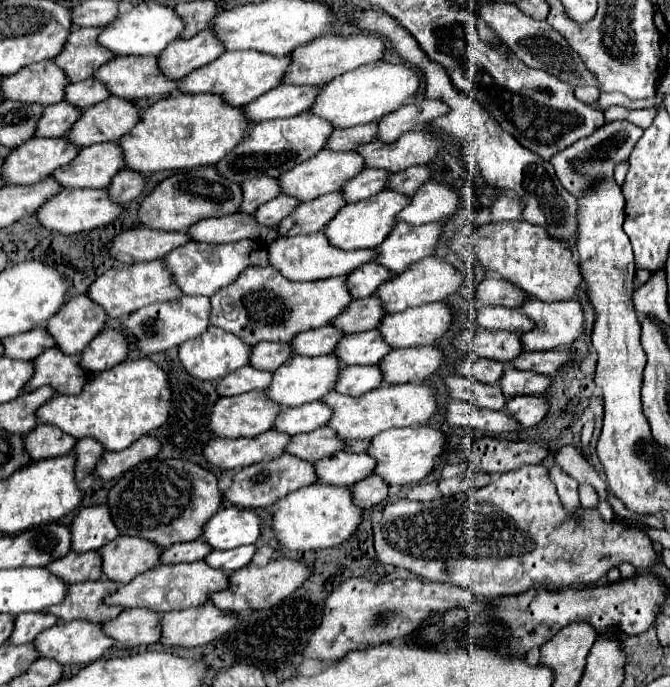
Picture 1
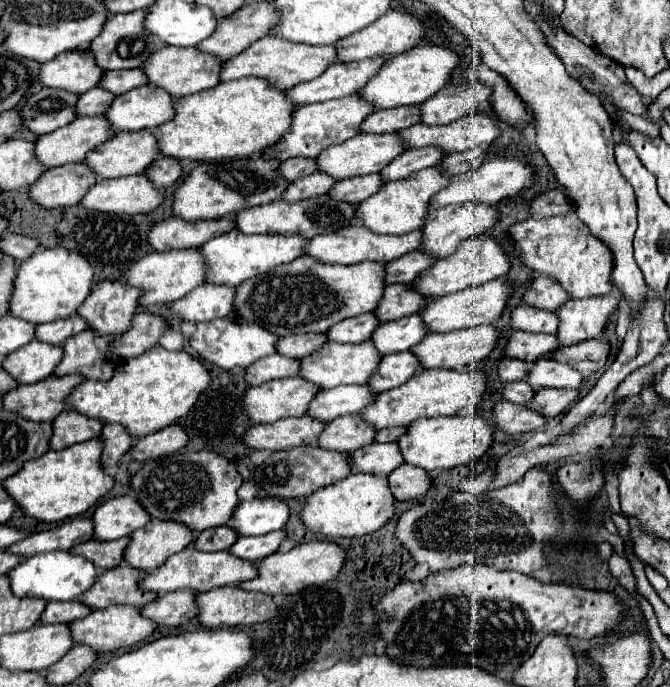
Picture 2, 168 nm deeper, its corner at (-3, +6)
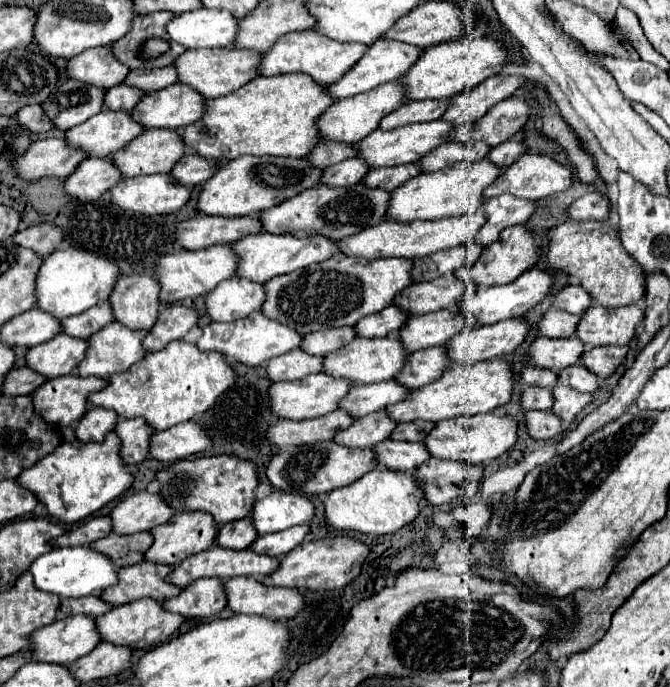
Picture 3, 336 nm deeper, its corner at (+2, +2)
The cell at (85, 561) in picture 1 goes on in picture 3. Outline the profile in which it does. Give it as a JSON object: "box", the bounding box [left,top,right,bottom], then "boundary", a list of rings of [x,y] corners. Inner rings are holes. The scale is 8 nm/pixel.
{"box":[90,531,152,567],"boundary":[[[148,531],[134,533],[134,535],[110,533],[108,537],[102,537],[90,543],[90,549],[110,557],[116,563],[116,567],[126,567],[142,561],[144,551],[150,547],[150,541],[152,541],[152,535]]]}

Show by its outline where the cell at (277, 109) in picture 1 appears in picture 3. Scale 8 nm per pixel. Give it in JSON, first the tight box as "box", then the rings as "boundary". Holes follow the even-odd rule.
{"box":[326,39,420,101],"boundary":[[[380,39],[380,41],[376,41],[374,45],[368,47],[364,57],[354,67],[350,67],[350,71],[346,71],[346,75],[342,75],[338,81],[326,85],[326,93],[334,101],[338,101],[338,99],[346,99],[346,97],[354,97],[358,93],[366,93],[368,89],[374,89],[374,87],[378,87],[382,83],[394,81],[396,77],[404,75],[410,69],[410,65],[418,59],[418,53],[420,53],[420,49],[414,47],[414,45]]]}

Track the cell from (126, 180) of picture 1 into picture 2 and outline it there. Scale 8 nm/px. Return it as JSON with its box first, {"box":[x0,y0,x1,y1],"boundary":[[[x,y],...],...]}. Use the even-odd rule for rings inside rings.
{"box":[145,157,183,189],"boundary":[[[159,157],[155,161],[155,165],[151,165],[151,169],[145,171],[151,181],[163,189],[171,187],[177,183],[177,179],[183,175],[183,163],[179,159],[173,159],[173,157]]]}

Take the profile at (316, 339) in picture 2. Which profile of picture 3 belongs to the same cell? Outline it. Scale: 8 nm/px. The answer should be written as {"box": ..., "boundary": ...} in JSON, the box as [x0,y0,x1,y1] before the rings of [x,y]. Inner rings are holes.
{"box":[300,327,354,355],"boundary":[[[346,327],[346,329],[322,329],[318,333],[310,333],[302,339],[300,349],[304,353],[310,355],[326,355],[332,353],[336,349],[340,349],[342,345],[350,343],[354,339],[354,327]]]}

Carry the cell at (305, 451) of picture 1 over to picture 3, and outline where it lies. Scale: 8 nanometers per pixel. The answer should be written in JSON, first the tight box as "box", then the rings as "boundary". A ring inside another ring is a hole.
{"box":[334,411,396,449],"boundary":[[[376,411],[362,419],[356,419],[350,427],[338,431],[334,435],[334,441],[338,445],[346,445],[346,447],[360,447],[360,449],[372,447],[372,445],[388,439],[394,427],[396,427],[396,423],[392,419],[388,419],[386,411]]]}

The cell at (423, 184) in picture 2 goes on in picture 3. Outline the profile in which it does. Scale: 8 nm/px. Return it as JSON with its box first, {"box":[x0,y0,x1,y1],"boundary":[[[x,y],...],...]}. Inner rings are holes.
{"box":[384,159,500,223],"boundary":[[[488,159],[480,161],[460,161],[452,167],[434,171],[434,173],[420,173],[414,181],[406,181],[390,193],[388,209],[384,219],[410,223],[410,221],[440,221],[442,217],[452,215],[466,215],[468,209],[474,213],[482,205],[482,191],[500,175],[500,169],[494,167]]]}

